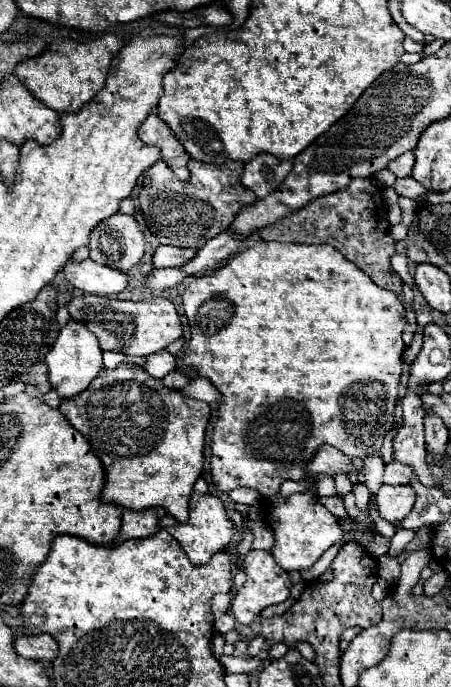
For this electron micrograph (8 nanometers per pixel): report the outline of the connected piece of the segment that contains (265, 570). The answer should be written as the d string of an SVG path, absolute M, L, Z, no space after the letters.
M248 551L244 559L244 571L246 571L246 581L244 581L244 587L236 593L232 601L232 613L242 625L250 625L266 607L290 599L292 581L290 581L288 571L284 571L274 561L270 551Z

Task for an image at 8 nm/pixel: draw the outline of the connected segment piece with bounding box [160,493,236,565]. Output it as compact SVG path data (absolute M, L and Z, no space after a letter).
M194 493L190 497L190 519L188 519L186 525L182 525L174 517L166 515L160 521L160 527L164 527L180 543L180 547L184 549L184 553L188 555L192 565L206 565L212 559L214 553L218 553L228 543L232 543L234 533L236 533L234 525L230 523L230 519L228 519L228 515L224 511L222 501L218 497L214 497L214 495L198 495L198 493Z

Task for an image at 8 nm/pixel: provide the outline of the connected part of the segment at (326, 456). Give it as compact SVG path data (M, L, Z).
M322 445L320 451L314 455L314 459L308 463L308 473L310 475L328 475L336 477L338 473L350 475L350 473L360 473L348 457L344 457L338 449L332 445Z

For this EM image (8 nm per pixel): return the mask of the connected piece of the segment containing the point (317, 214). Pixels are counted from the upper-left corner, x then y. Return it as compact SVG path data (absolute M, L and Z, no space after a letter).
M356 179L350 187L318 197L304 205L302 209L282 217L280 221L266 225L258 231L262 241L280 241L280 243L304 243L304 245L322 245L328 243L336 247L348 261L358 265L370 279L402 295L402 279L390 267L390 257L396 251L396 241L390 237L388 223L388 205L384 201L382 189L372 179Z

